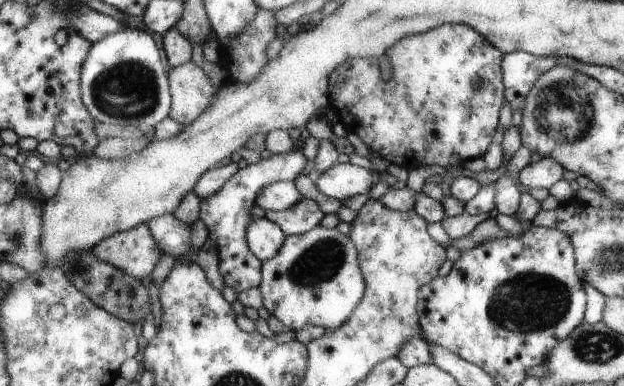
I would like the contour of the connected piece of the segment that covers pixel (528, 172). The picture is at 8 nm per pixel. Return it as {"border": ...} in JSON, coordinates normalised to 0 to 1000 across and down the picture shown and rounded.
{"border":[[[870,404],[864,417],[835,438],[827,461],[838,492],[846,492],[851,484],[880,490],[902,461],[905,443],[907,438],[894,417]]]}

